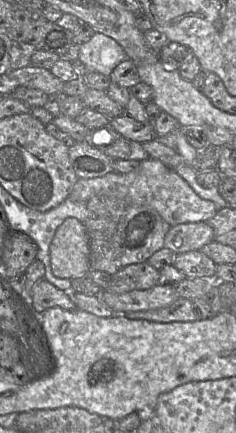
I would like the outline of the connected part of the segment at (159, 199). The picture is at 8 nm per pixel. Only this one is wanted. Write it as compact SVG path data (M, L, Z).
M157 159L140 162L132 172L110 172L102 177L80 178L72 187L68 199L87 202L92 196L103 194L124 198L128 203L139 204L155 210L170 226L185 223L208 222L220 210L212 201L202 199L192 187L173 169Z

